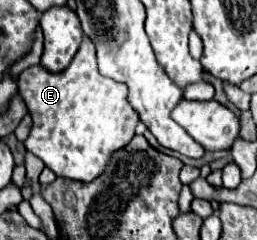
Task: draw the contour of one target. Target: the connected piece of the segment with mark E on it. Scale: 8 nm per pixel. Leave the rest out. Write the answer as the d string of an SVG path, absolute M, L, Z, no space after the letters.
M84 37L72 63L58 73L42 65L28 67L18 77L18 89L32 115L32 129L24 141L26 149L40 157L58 177L92 181L106 167L112 151L130 143L138 125L138 113L128 101L128 87L100 75L96 45Z

